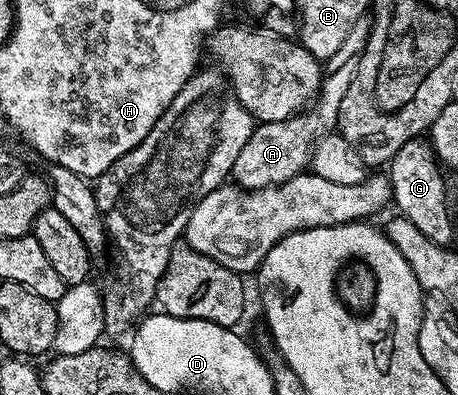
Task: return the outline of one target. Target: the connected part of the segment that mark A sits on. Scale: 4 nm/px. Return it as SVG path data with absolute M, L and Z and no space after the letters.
M362 18L354 25L354 29L350 29L350 33L346 33L346 41L342 41L338 53L334 53L334 57L323 64L320 94L311 106L298 115L291 115L286 121L260 123L253 130L250 141L246 141L242 153L238 153L238 161L234 161L232 166L230 179L235 186L245 191L257 191L290 181L290 177L295 175L305 174L318 141L337 130L342 97L346 97L346 89L350 89L350 81L354 81L358 61L366 49L369 30L369 20Z

